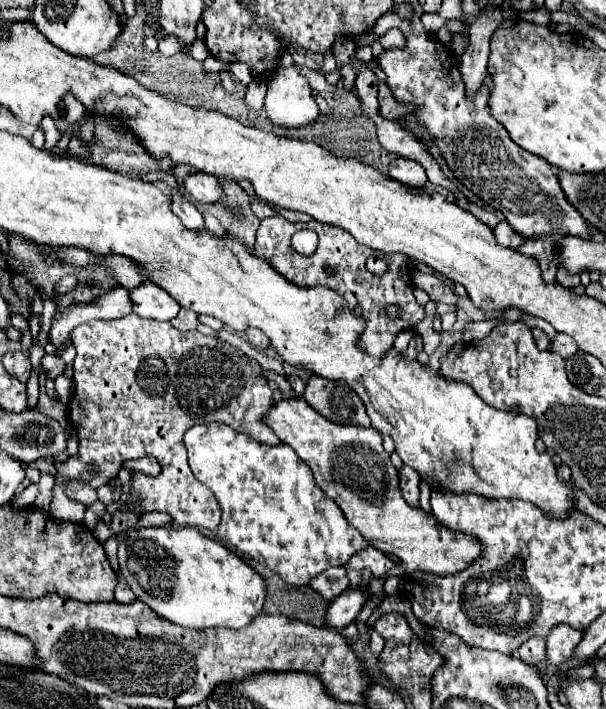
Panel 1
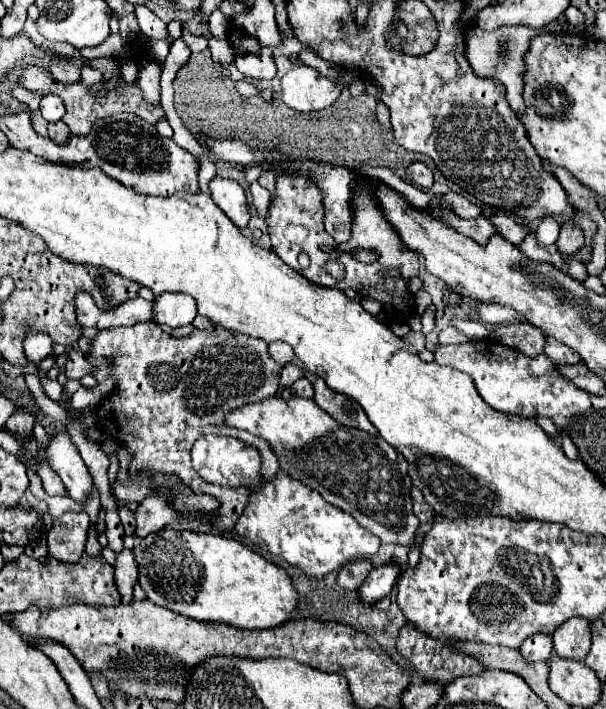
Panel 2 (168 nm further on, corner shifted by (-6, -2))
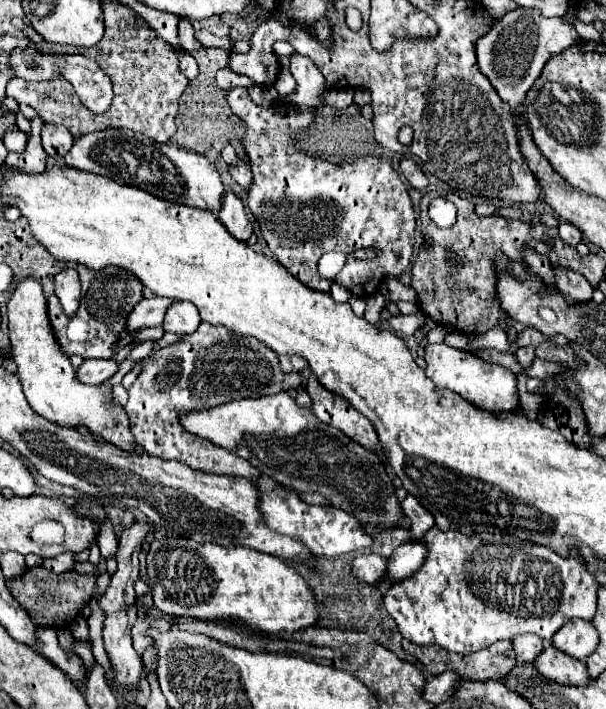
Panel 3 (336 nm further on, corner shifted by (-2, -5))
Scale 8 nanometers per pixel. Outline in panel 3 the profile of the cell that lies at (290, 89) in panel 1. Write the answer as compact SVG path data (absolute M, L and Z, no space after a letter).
M296 53L290 57L290 73L296 81L296 89L290 95L280 97L280 101L292 105L298 111L322 109L324 107L322 95L328 91L328 87L318 67L308 57Z

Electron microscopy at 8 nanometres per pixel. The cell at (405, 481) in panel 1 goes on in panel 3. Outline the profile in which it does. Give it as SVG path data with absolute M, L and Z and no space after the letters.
M408 495L402 501L404 515L410 519L410 541L420 541L424 533L434 525L434 517L418 503L414 495Z

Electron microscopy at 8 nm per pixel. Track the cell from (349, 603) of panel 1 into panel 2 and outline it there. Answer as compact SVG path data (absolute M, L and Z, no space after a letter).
M390 562L390 564L384 564L384 566L378 566L374 568L366 580L362 582L360 586L360 596L366 604L374 604L378 602L380 598L388 596L396 584L396 580L400 578L400 568L396 562Z

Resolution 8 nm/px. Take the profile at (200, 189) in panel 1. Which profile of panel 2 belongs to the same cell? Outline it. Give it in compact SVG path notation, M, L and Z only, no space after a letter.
M214 178L210 182L210 192L212 200L218 204L218 208L238 226L246 228L250 222L250 206L246 200L246 190L234 182L234 180L224 180L224 178Z

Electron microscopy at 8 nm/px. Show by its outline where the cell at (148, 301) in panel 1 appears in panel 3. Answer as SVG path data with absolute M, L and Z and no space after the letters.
M174 301L164 317L164 331L170 333L194 333L200 325L200 315L194 303Z

